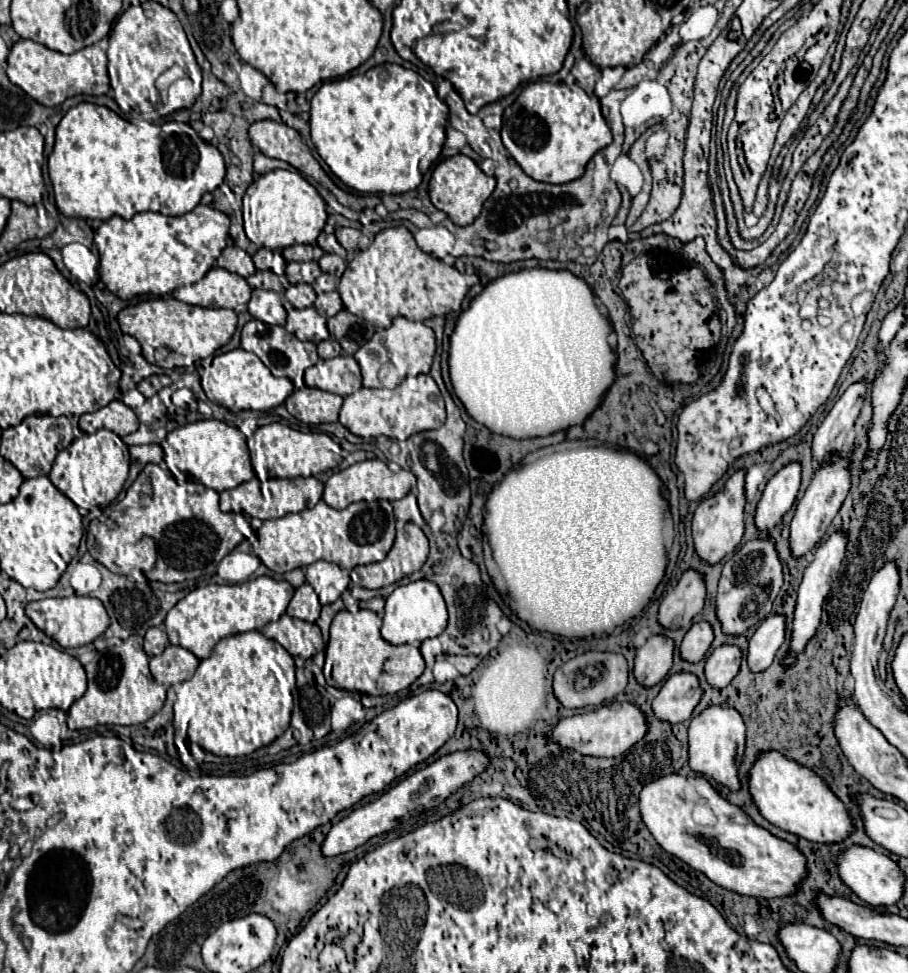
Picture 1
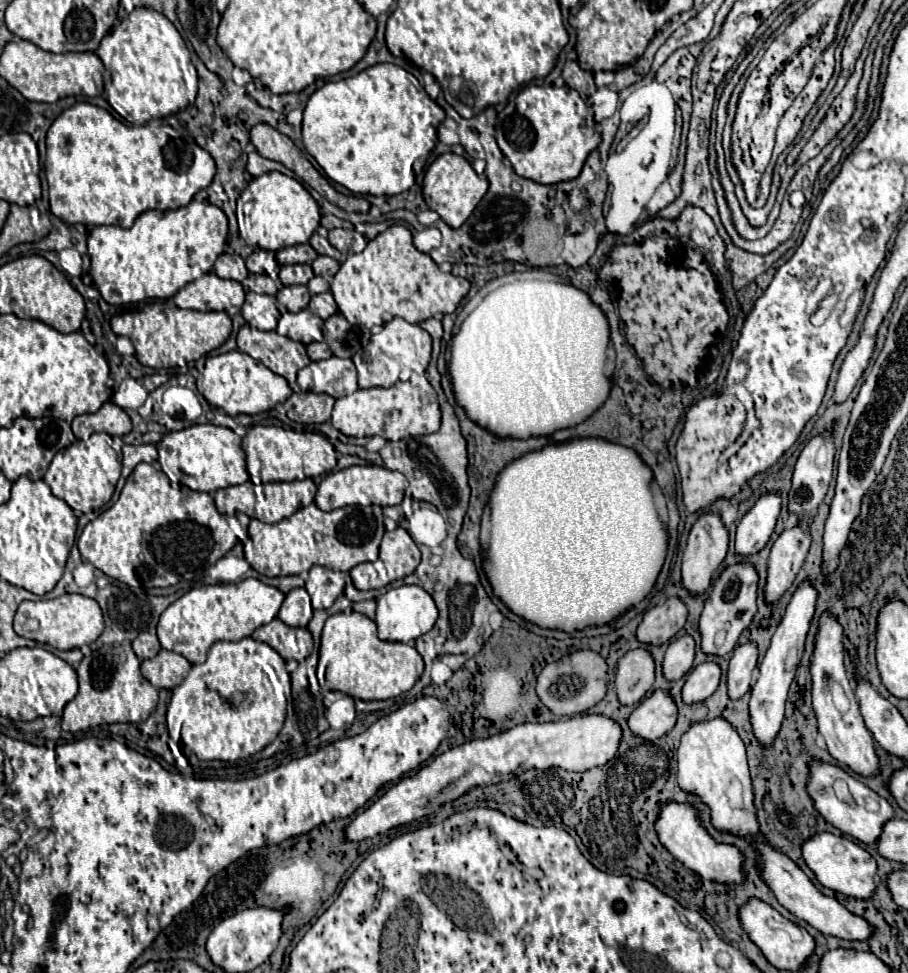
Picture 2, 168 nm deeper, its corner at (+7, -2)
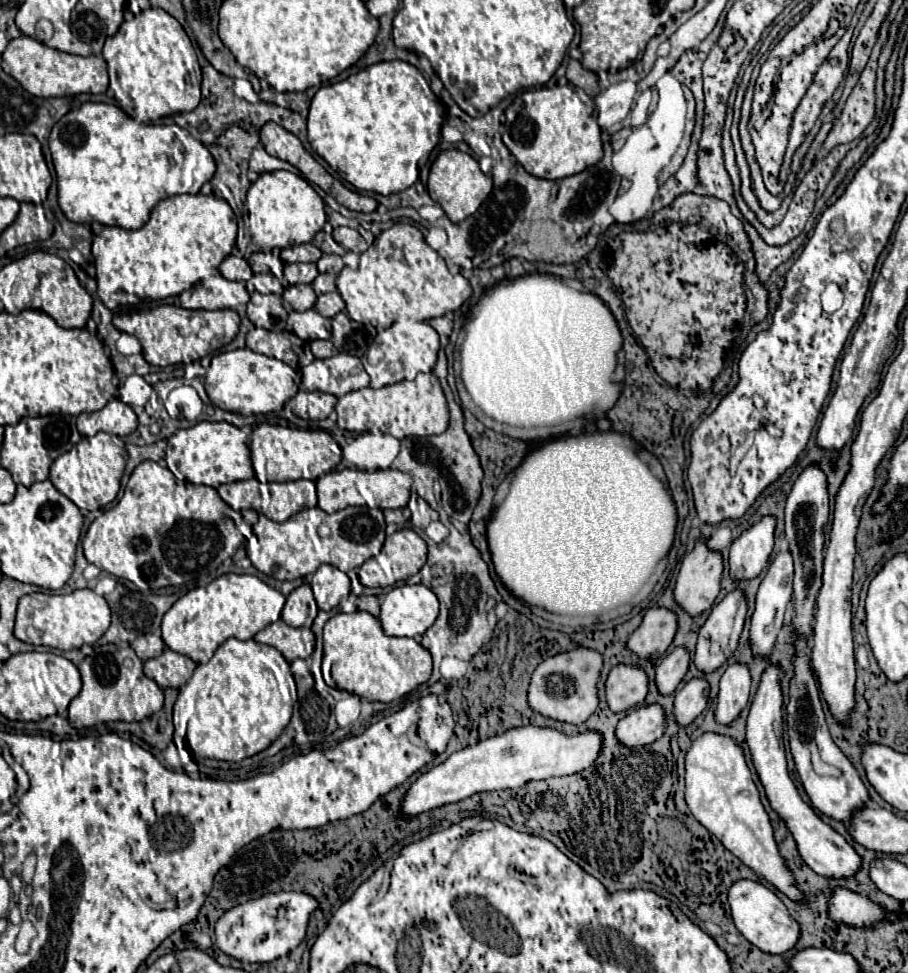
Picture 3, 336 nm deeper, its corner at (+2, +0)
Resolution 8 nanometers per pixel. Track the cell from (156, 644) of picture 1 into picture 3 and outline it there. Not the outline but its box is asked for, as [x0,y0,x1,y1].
[131,633,165,661]

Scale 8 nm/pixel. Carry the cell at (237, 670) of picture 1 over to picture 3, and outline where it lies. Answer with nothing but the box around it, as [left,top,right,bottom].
[173,639,297,771]

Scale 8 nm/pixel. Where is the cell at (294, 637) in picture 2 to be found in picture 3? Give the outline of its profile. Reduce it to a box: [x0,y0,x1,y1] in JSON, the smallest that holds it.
[253,619,315,663]

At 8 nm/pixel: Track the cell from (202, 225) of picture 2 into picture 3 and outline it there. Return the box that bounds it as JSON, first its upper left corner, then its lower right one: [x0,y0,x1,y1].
[91,195,237,309]

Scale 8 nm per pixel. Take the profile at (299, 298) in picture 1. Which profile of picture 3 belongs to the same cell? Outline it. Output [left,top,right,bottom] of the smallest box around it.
[283,285,317,311]

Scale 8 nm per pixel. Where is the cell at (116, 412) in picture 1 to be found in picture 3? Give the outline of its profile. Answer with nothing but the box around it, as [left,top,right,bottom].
[77,399,137,437]

